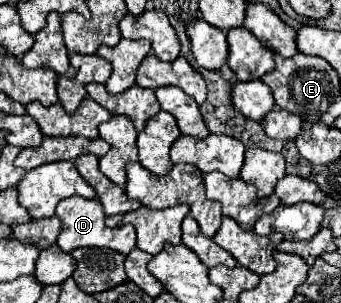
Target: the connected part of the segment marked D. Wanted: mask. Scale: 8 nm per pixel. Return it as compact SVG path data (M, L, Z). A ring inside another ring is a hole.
M70 196L62 200L56 206L56 216L62 220L62 232L58 236L58 246L64 252L72 252L74 248L84 248L84 246L96 246L96 248L110 248L120 254L130 254L130 250L136 248L136 230L134 226L118 226L118 228L108 228L104 224L104 210L96 198L86 200L80 196Z

